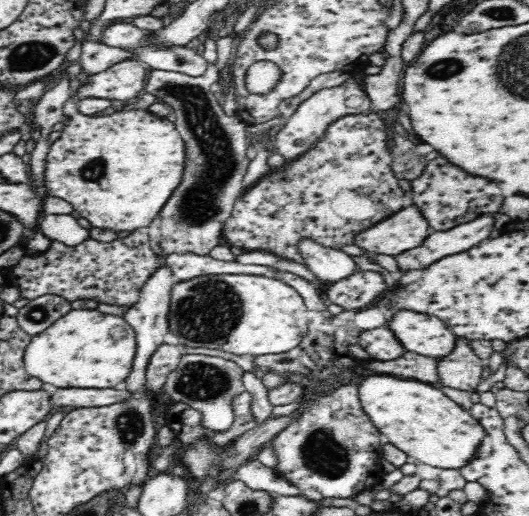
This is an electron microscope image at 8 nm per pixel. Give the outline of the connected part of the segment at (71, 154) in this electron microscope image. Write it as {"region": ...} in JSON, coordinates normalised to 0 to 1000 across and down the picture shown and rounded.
{"region":[[[146,149],[130,155],[130,176],[134,176],[134,182],[119,205],[119,225],[123,225],[119,233],[123,238],[121,248],[113,254],[112,267],[96,275],[91,295],[85,298],[85,322],[81,322],[81,362],[85,362],[85,372],[93,382],[108,380],[108,384],[119,384],[119,388],[132,391],[142,411],[146,411],[153,422],[164,422],[180,440],[210,442],[221,450],[229,446],[244,446],[244,450],[259,446],[272,448],[274,442],[285,434],[285,426],[301,415],[301,407],[312,399],[312,391],[319,388],[319,380],[327,376],[327,368],[338,360],[338,353],[342,353],[342,345],[346,345],[346,333],[350,333],[350,275],[346,275],[346,267],[338,264],[338,256],[331,252],[327,236],[293,227],[276,207],[217,215],[210,223],[164,225],[149,219],[142,202],[151,194],[147,176],[153,163]]]}

